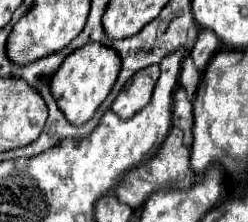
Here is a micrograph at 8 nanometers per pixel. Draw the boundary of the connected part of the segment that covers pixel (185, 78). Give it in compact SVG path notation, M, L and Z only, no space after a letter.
M184 57L184 61L182 61L182 71L180 71L180 85L186 89L190 101L194 101L194 97L196 97L198 83L200 83L200 73L196 71L192 59L190 59L190 57Z

